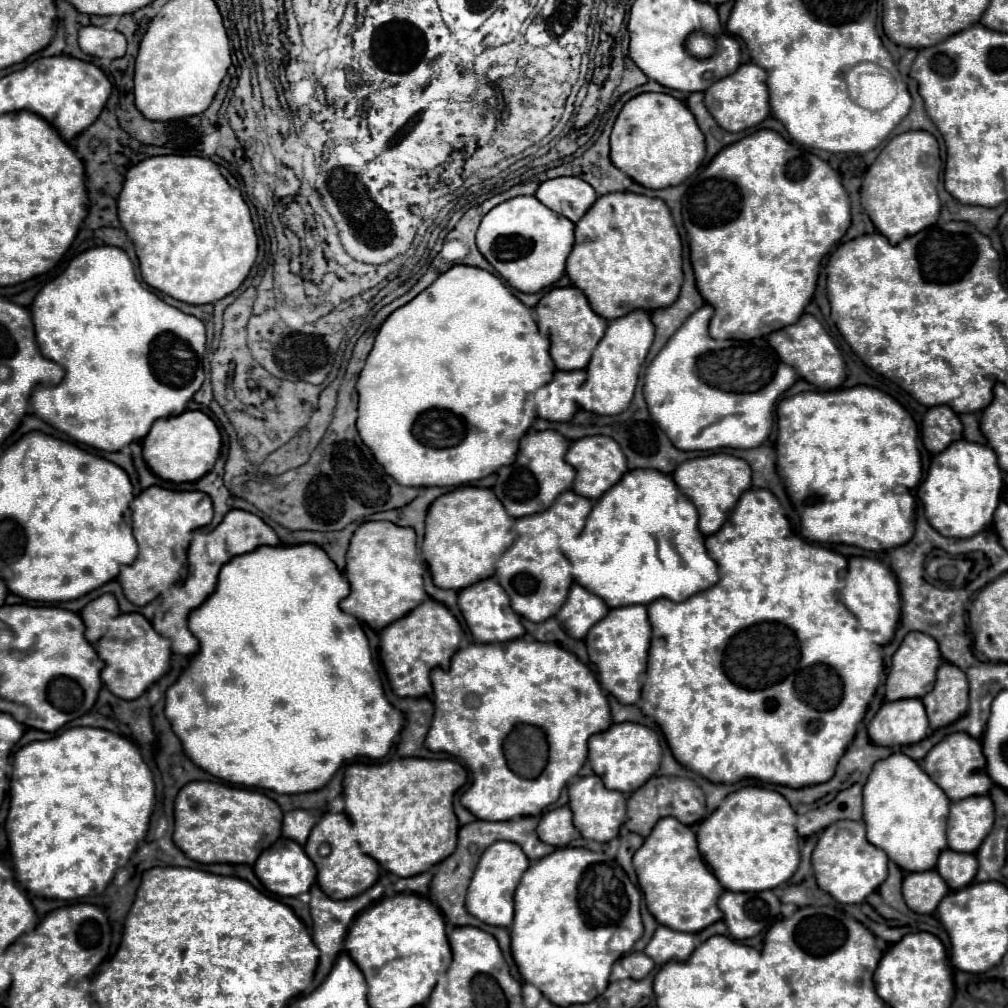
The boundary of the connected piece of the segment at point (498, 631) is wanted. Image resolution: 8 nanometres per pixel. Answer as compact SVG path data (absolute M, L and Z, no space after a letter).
M485 578L459 590L459 608L477 642L509 642L525 634L519 614L511 610L507 592L499 586L495 578Z

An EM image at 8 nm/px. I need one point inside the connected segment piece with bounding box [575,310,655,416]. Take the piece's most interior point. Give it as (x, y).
(612, 374)

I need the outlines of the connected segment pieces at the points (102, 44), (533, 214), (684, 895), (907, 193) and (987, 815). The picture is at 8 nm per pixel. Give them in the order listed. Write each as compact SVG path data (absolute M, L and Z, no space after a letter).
M85 26L79 30L79 48L97 58L121 58L126 53L127 41L117 30Z
M517 196L489 210L477 230L477 248L487 262L521 292L539 292L557 282L573 248L575 224L543 206L535 196Z
M661 818L645 838L643 846L635 852L633 866L647 908L659 924L679 932L701 932L709 924L723 918L717 908L717 898L723 888L701 858L695 832L679 820Z
M911 130L891 138L879 152L877 160L869 166L861 184L861 206L869 214L875 228L891 244L897 244L937 222L941 210L937 196L939 174L939 144L937 138L925 130Z
M989 796L951 802L951 814L947 822L949 848L955 852L977 852L979 844L993 826L993 818L995 808Z

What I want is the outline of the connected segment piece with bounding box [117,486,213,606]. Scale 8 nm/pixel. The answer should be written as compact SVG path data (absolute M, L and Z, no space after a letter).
M151 486L131 502L131 512L133 512L133 534L139 544L139 556L133 564L121 568L117 580L123 586L123 594L127 596L129 602L137 606L145 606L153 598L157 598L161 590L173 586L181 576L181 568L185 560L183 554L177 556L175 552L175 548L181 546L173 546L173 544L167 546L167 542L173 542L169 540L169 534L181 534L207 526L213 518L213 506L211 506L211 498L207 498L207 494L199 490L173 492L161 486Z

